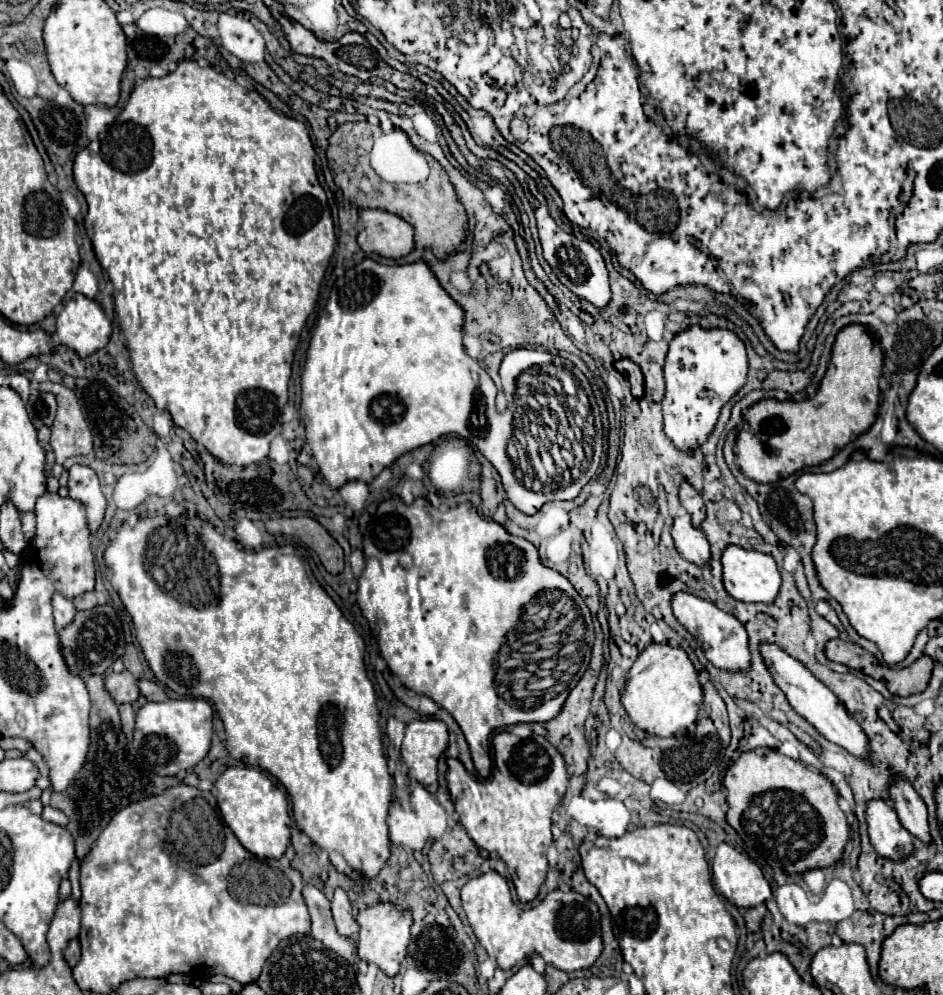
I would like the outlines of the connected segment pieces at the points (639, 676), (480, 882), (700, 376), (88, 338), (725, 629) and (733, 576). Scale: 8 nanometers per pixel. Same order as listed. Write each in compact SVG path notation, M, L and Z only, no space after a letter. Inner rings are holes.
M650 644L628 672L622 704L630 720L654 736L672 736L694 724L702 704L702 686L688 654L668 644Z
M492 870L464 884L462 906L478 942L502 970L512 970L518 962L538 954L546 964L574 972L592 968L604 950L598 906L578 892L554 890L536 908L523 910L514 906L508 882Z
M690 326L686 332L676 334L670 342L664 376L666 396L662 400L664 412L664 434L670 442L692 454L712 434L722 406L746 384L748 358L742 340L730 330L702 330Z
M74 294L58 314L56 336L60 342L76 350L82 358L104 348L110 340L112 326L96 300Z
M678 592L672 598L672 610L678 622L700 642L706 658L720 670L728 672L744 672L750 668L750 650L748 650L748 632L740 620L732 614L716 608L712 602L702 600L698 596Z
M728 546L722 554L722 566L724 566L724 586L732 598L740 602L762 602L762 604L772 604L776 600L782 578L772 556L756 550L744 550L740 546Z

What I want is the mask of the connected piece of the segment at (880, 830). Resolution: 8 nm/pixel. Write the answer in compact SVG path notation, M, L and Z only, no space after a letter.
M884 800L868 802L866 820L868 820L868 834L872 846L880 856L888 860L904 860L904 856L912 854L914 838L900 824L892 804Z

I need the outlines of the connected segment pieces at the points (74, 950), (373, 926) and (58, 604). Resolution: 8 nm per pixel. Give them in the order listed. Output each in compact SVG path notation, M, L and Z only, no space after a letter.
M74 938L74 940L68 944L64 956L66 956L66 960L68 960L70 966L74 966L74 964L78 962L78 958L80 958L80 942L78 942L78 938Z
M380 902L376 906L364 908L356 914L360 924L360 938L358 938L358 956L366 962L376 964L384 974L396 976L400 970L400 962L408 954L410 944L410 928L412 928L412 912L400 910L390 902Z
M58 592L52 596L52 608L54 608L56 630L62 630L66 624L70 624L74 620L74 614L76 614L74 604L68 598L64 598L62 594L58 594Z

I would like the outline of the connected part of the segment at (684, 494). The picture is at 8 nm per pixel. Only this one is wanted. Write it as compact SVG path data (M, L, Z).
M684 482L680 486L680 504L688 510L688 514L692 516L692 524L696 524L696 528L700 528L704 516L706 516L706 510L704 510L704 502L702 502L702 496L700 492L696 492L688 482Z

